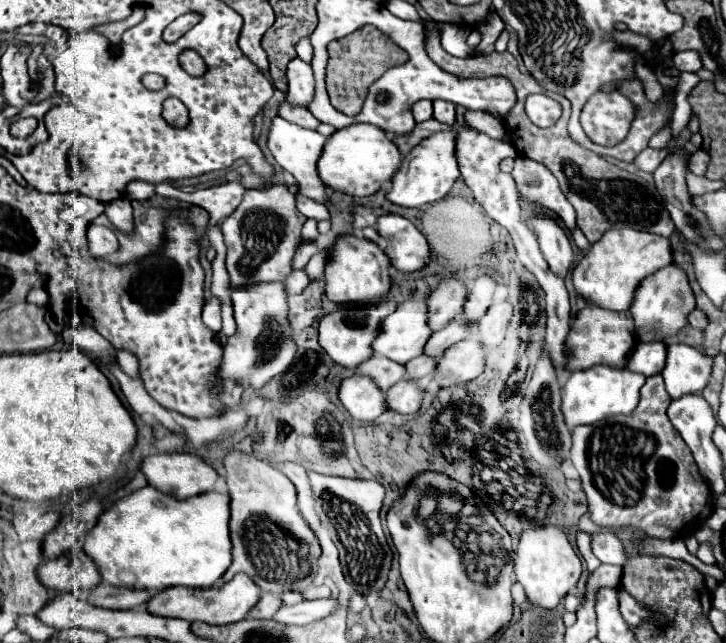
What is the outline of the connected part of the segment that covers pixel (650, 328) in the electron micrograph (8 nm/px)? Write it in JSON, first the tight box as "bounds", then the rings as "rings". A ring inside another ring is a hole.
{"bounds":[631,264,695,340],"rings":[[[669,264],[657,270],[653,276],[645,278],[635,292],[635,300],[631,306],[631,314],[637,326],[637,340],[663,340],[669,334],[677,334],[683,326],[687,326],[687,316],[695,310],[695,296],[689,286],[687,272],[677,264]]]}

